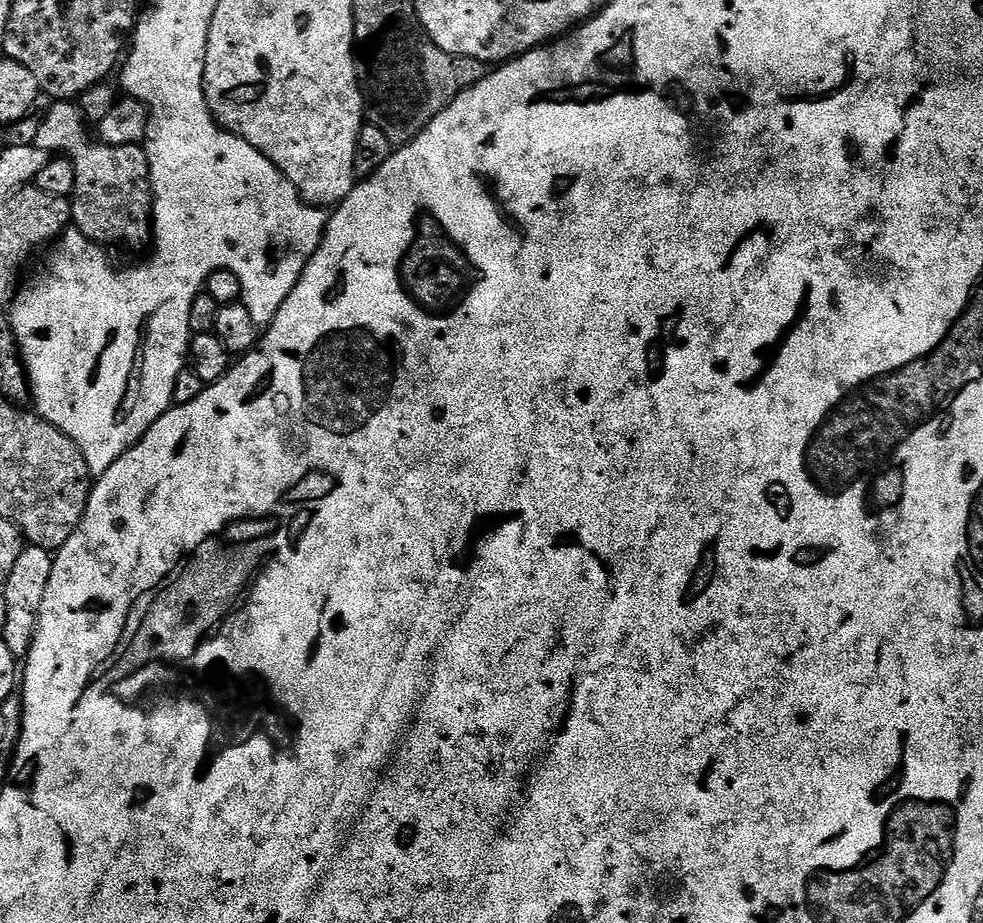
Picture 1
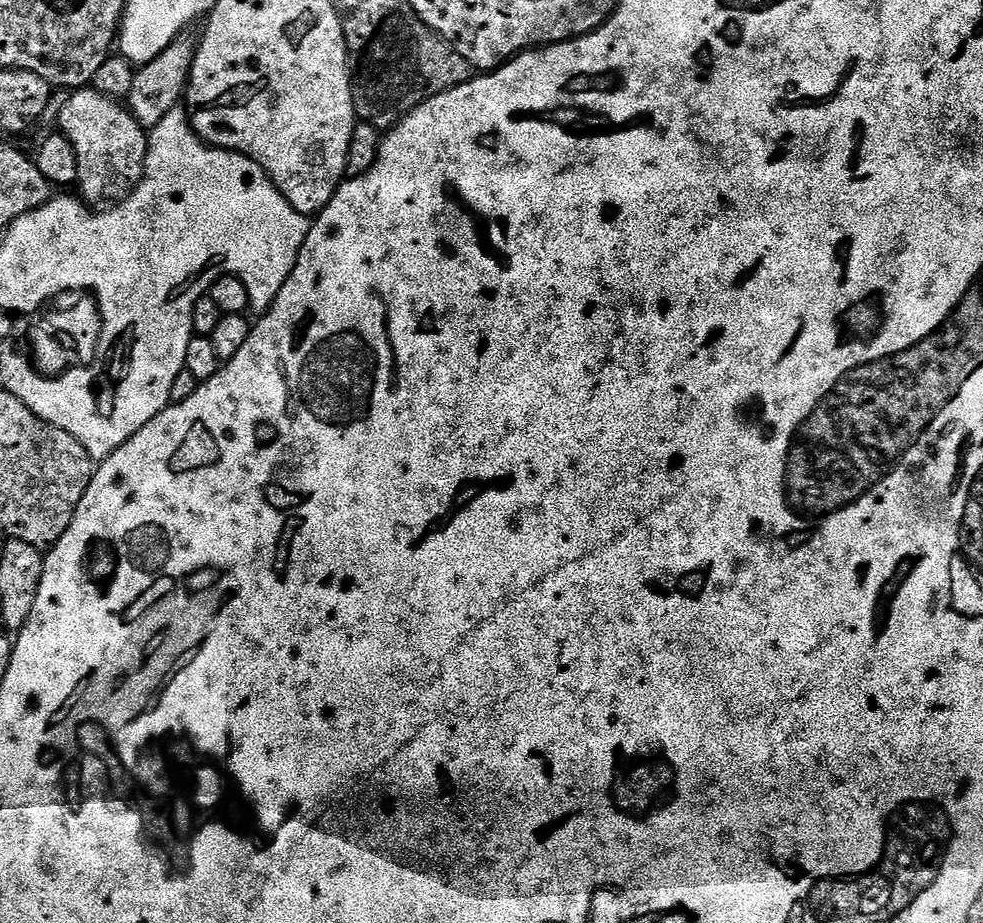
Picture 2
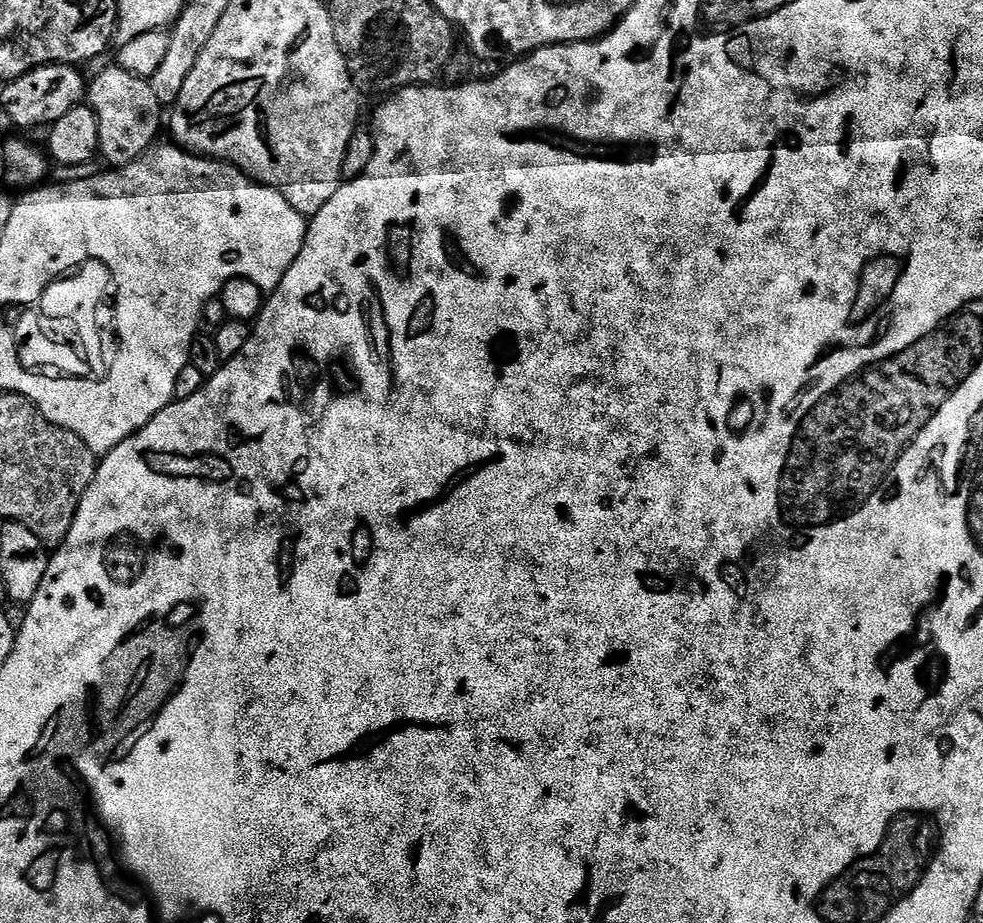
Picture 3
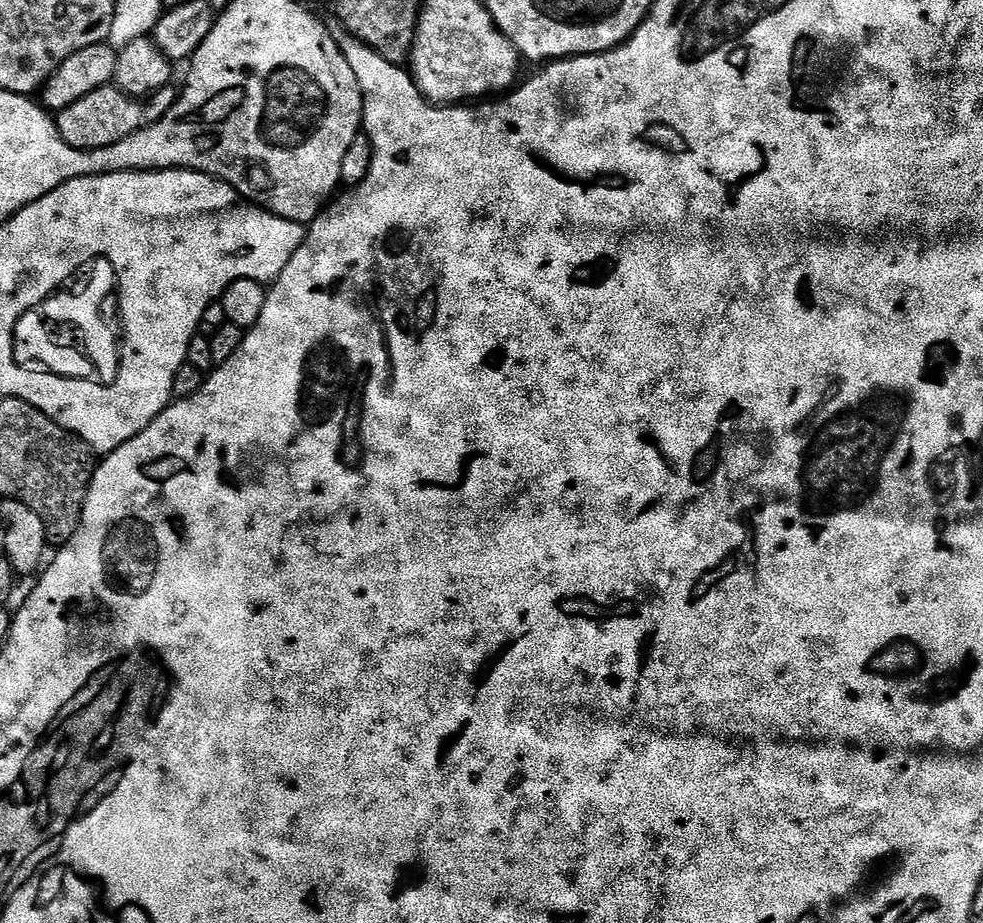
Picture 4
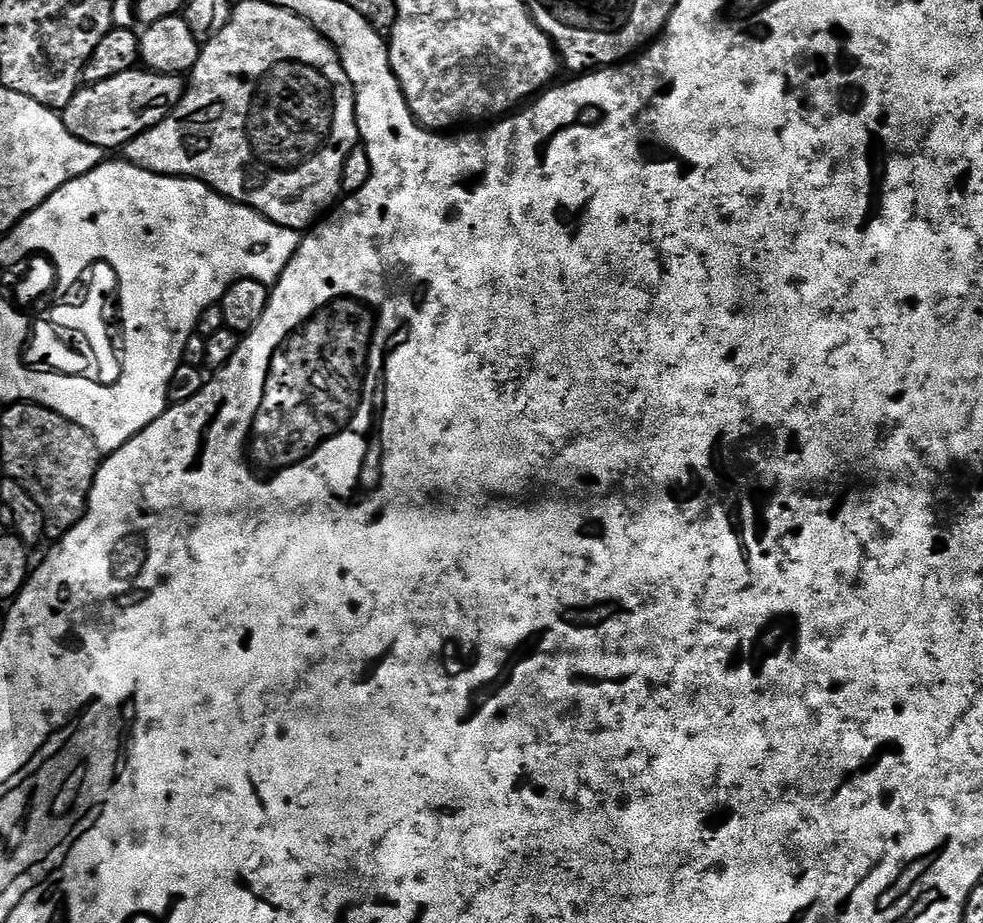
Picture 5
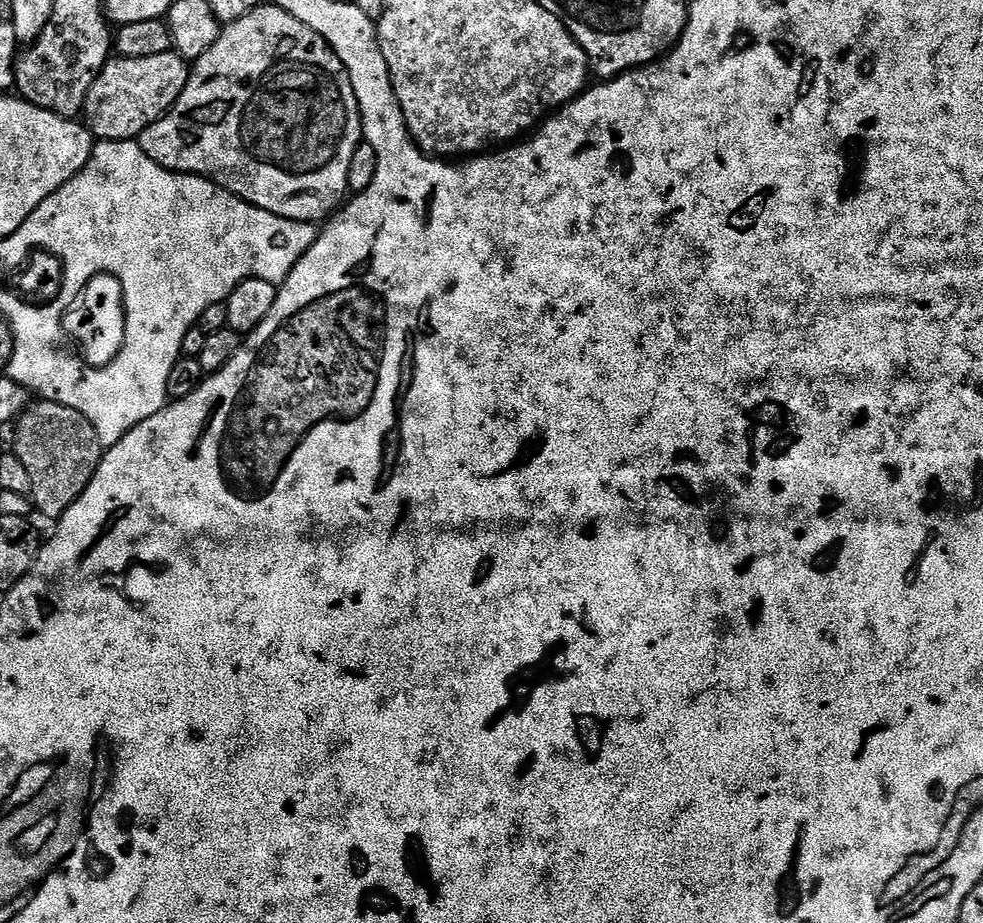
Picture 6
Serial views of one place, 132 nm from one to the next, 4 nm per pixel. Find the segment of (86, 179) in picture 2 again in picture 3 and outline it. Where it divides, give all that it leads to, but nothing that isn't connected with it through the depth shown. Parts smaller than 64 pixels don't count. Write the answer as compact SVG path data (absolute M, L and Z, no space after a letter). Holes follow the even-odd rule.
M119 66L104 68L96 77L91 77L86 88L86 103L92 109L92 113L98 120L98 142L100 143L99 155L104 156L105 165L113 169L124 168L130 162L134 162L143 156L149 148L157 143L156 135L160 132L160 112L162 106L154 94L151 83L145 77L135 76Z

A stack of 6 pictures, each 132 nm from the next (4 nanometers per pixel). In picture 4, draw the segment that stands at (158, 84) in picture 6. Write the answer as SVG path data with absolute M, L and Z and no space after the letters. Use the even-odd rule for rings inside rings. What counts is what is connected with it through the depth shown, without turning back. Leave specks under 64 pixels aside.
M115 86L99 88L86 94L86 98L78 98L74 106L66 106L66 110L55 113L56 129L71 148L86 150L114 146L114 142L122 142L122 138L130 138L130 134L162 119L166 110L174 106L177 95L177 89L172 86L143 98L128 96Z

